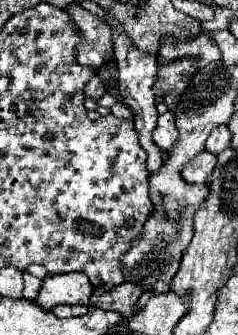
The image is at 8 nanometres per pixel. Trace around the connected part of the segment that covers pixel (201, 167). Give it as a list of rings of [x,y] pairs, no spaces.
[[[201,151],[199,155],[195,155],[195,159],[191,159],[191,163],[183,167],[183,179],[187,179],[187,183],[207,183],[213,167],[215,155],[211,155],[209,151]]]

